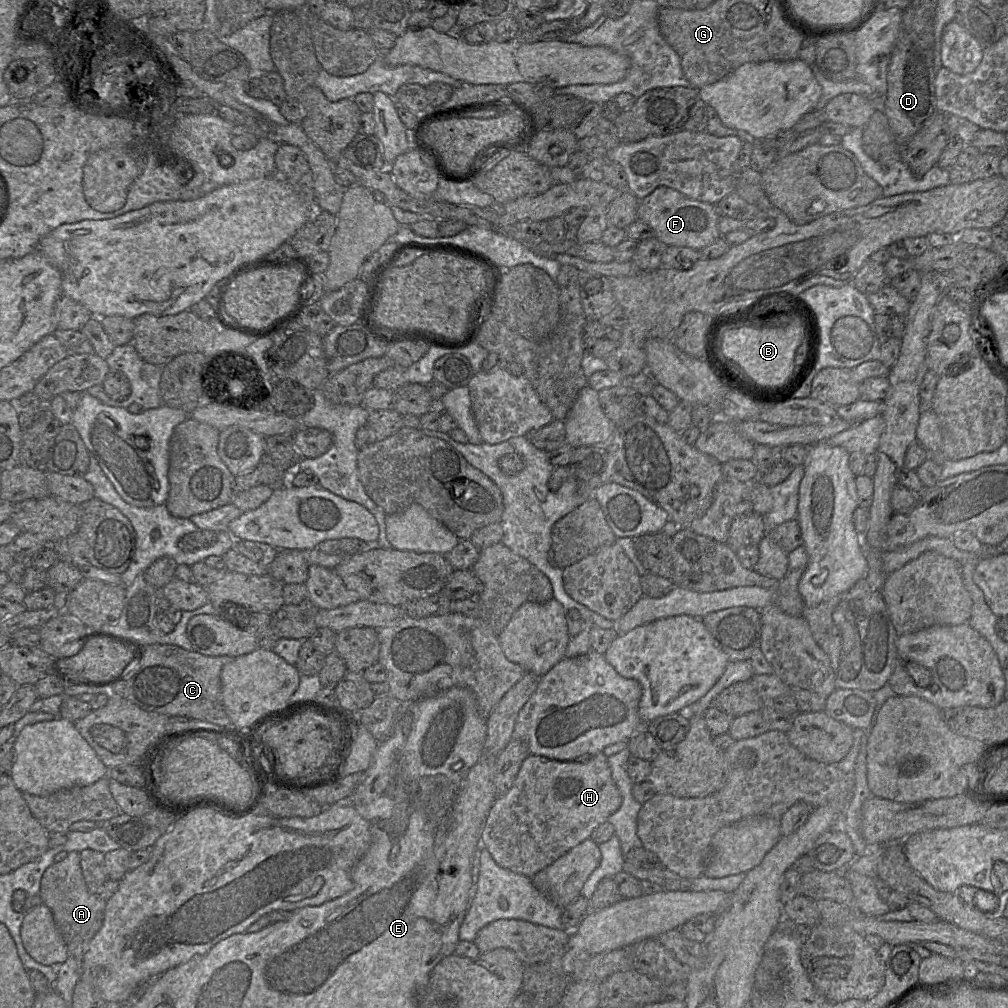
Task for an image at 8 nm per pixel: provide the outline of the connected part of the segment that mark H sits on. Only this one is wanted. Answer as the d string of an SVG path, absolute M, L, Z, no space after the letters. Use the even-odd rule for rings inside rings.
M602 752L584 755L574 760L555 760L530 754L521 764L512 787L495 800L482 831L482 846L486 847L495 862L508 870L532 878L560 856L591 837L593 831L622 804L607 756Z

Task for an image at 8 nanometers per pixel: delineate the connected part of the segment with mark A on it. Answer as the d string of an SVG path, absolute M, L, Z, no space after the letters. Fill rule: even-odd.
M68 852L67 857L49 866L40 881L40 897L54 917L66 943L68 955L81 961L91 939L103 924L106 901L97 894L91 894L85 883L80 864L80 853Z

